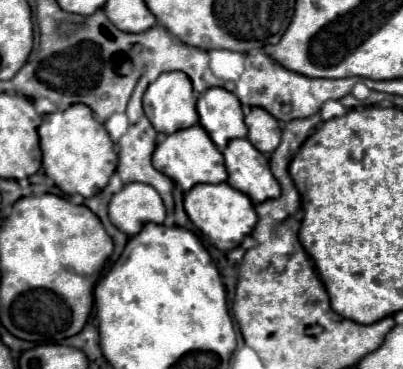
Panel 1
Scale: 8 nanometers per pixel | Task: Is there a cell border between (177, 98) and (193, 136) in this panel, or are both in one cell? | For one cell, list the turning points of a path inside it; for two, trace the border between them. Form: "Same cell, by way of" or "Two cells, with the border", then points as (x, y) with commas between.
Two cells, with the border (164, 136), (171, 135), (172, 133), (179, 131), (180, 129), (187, 129), (188, 127), (192, 127), (192, 125), (199, 124)

